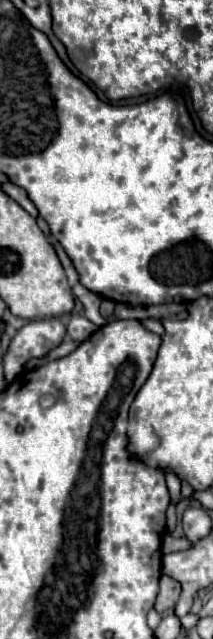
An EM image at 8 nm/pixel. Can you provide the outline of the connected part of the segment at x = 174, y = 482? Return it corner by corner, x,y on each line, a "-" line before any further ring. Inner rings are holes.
167,469
165,473
165,479
167,479
167,487
169,487
169,493
171,493
171,501
177,503
181,499
181,479
177,477
175,471

